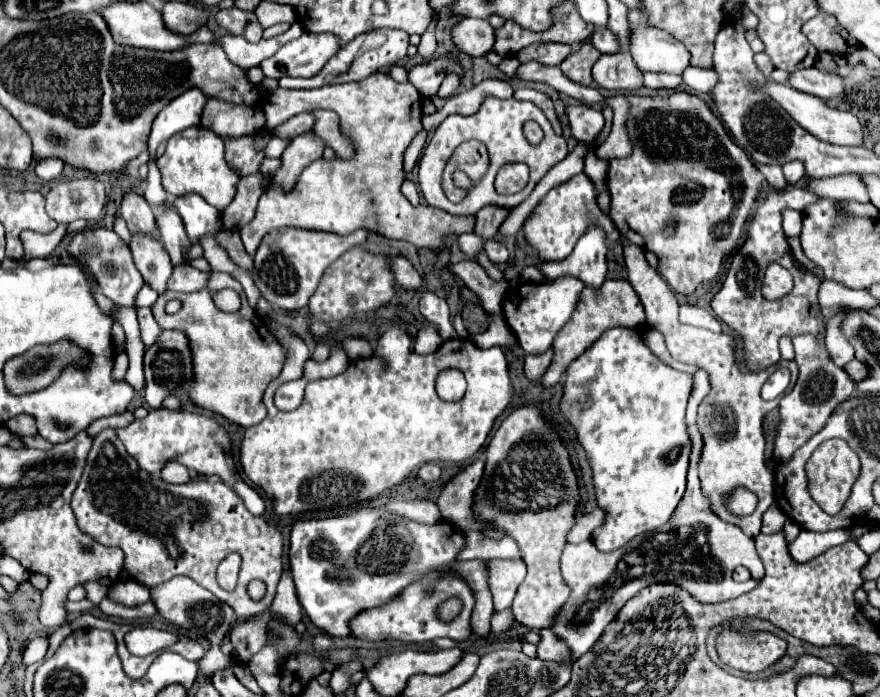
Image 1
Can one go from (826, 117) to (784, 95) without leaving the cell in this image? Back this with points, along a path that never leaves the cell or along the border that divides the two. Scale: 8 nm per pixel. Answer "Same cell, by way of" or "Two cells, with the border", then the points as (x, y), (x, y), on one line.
Same cell, by way of (806, 107)

